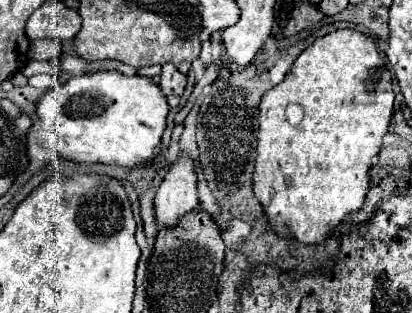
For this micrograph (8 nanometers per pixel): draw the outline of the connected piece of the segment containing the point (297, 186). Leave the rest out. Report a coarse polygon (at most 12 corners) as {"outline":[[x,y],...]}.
{"outline":[[370,36],[318,38],[258,106],[254,196],[320,246],[394,112]]}

